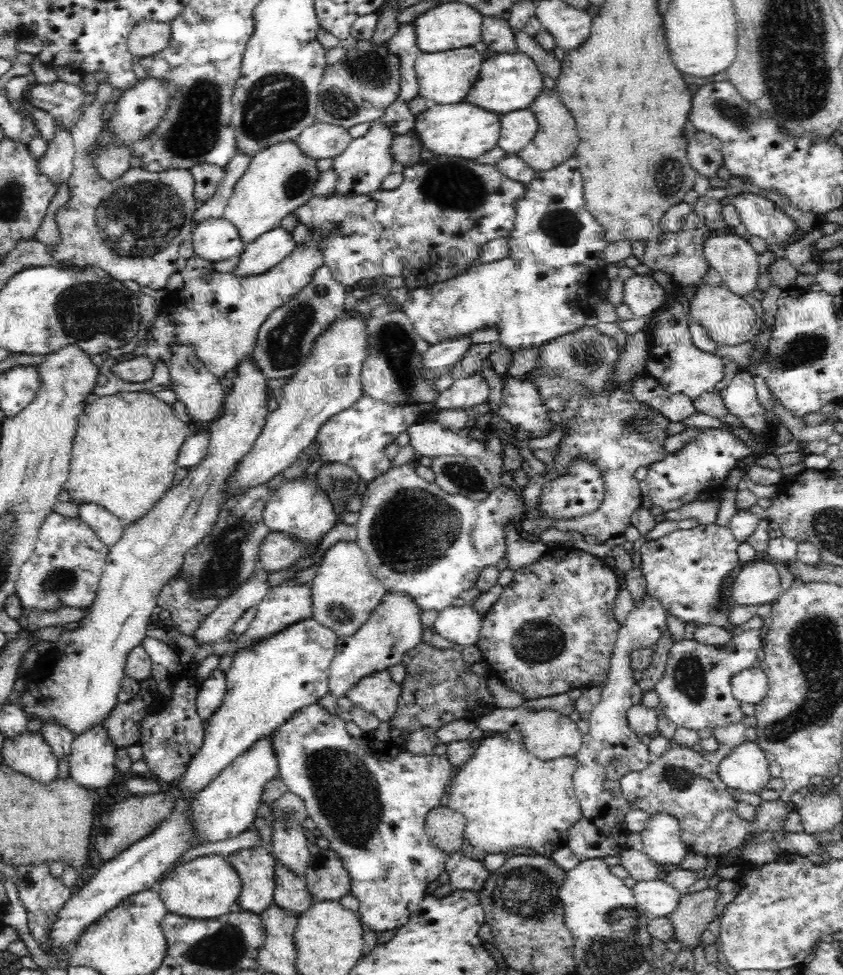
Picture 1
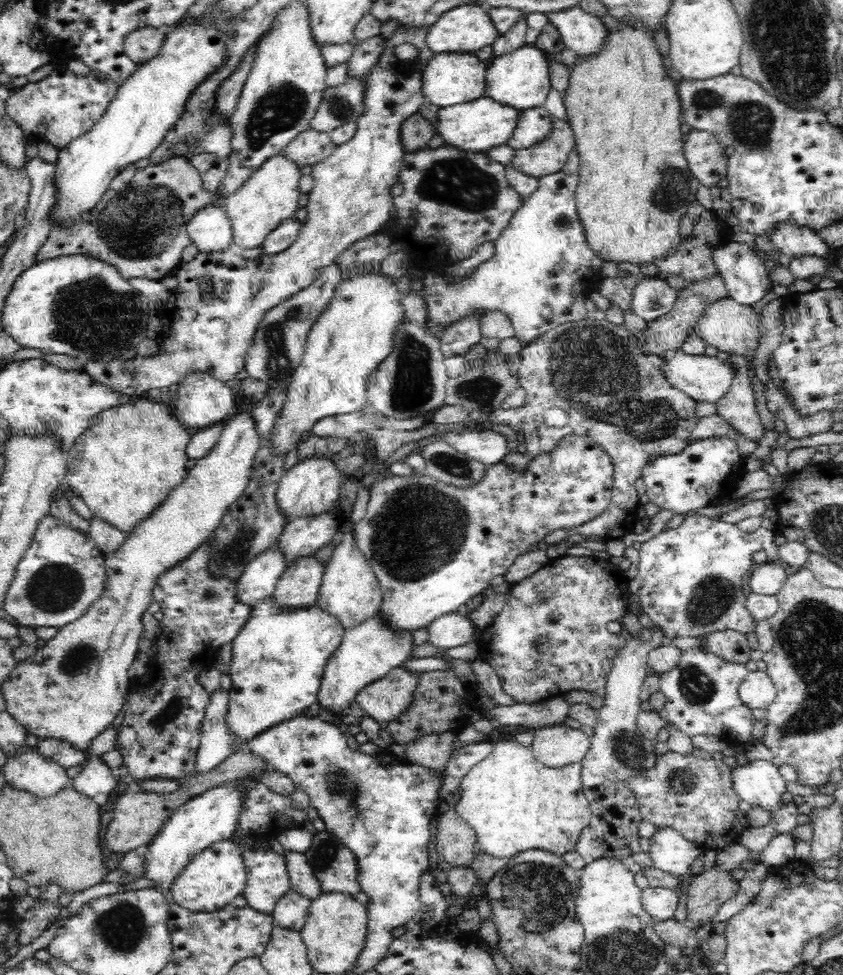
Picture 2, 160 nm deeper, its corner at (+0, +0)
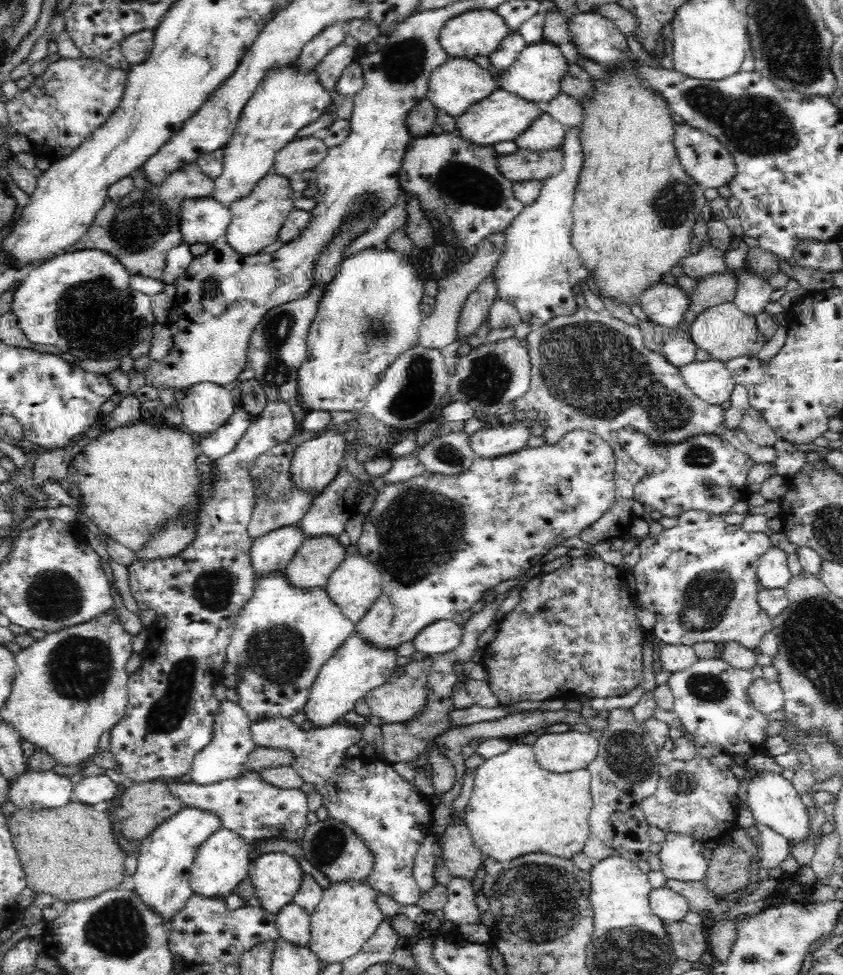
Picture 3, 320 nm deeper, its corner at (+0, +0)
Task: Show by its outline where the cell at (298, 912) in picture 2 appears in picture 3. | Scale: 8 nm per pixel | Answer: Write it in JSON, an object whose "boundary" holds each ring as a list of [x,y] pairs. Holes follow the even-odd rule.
{"boundary":[[[296,904],[284,906],[276,916],[275,924],[280,940],[288,941],[296,947],[309,947],[311,940],[310,915]]]}

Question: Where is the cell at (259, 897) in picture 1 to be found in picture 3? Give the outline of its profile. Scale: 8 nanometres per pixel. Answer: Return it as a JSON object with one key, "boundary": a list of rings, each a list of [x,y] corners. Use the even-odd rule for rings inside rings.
{"boundary":[[[269,852],[252,859],[248,878],[256,888],[260,907],[276,915],[284,906],[293,904],[305,874],[296,857]]]}

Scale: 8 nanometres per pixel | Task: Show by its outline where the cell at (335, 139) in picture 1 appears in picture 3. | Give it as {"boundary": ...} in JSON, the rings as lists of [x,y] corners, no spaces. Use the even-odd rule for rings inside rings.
{"boundary":[[[308,136],[292,139],[276,155],[273,171],[290,178],[294,173],[311,170],[327,155],[322,137]]]}

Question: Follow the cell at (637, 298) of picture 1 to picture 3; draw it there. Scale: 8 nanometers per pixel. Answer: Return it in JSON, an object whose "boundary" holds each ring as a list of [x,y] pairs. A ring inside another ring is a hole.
{"boundary":[[[658,282],[642,292],[640,306],[650,321],[664,328],[676,329],[690,308],[690,295],[678,285]]]}

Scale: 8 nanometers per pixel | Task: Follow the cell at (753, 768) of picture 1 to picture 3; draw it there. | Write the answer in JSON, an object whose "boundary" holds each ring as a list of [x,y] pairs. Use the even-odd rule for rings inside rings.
{"boundary":[[[765,770],[758,773],[759,777],[749,782],[747,788],[747,801],[755,822],[769,826],[792,844],[810,842],[810,838],[814,836],[810,827],[810,817],[808,817],[810,810],[804,805],[801,794],[780,773]]]}

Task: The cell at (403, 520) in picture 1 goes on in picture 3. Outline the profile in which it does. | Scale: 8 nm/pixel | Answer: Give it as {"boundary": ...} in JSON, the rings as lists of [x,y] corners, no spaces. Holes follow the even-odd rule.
{"boundary":[[[574,430],[567,433],[554,445],[546,444],[536,448],[524,447],[514,454],[506,454],[500,458],[476,459],[464,474],[447,476],[446,474],[425,471],[424,474],[407,480],[386,484],[378,491],[373,507],[364,522],[364,532],[356,542],[357,552],[368,561],[374,563],[383,578],[383,589],[381,595],[373,602],[368,612],[360,619],[354,627],[353,632],[368,644],[376,648],[397,648],[400,644],[413,640],[413,638],[425,627],[440,620],[453,620],[456,614],[461,614],[470,609],[482,598],[482,593],[498,586],[504,580],[516,578],[520,574],[525,575],[529,568],[540,564],[540,560],[550,550],[560,546],[562,542],[579,535],[589,527],[592,527],[615,502],[615,468],[616,458],[614,450],[600,436],[588,430]]]}

